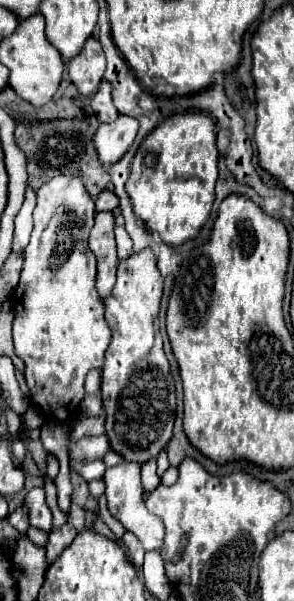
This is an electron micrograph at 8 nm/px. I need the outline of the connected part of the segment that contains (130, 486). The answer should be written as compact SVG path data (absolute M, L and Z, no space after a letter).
M124 461L120 466L108 467L104 481L106 485L105 494L107 507L110 508L112 516L122 522L126 530L130 530L142 544L144 550L160 550L162 538L164 538L164 524L160 518L152 516L144 506L144 494L142 494L141 465L136 462Z

